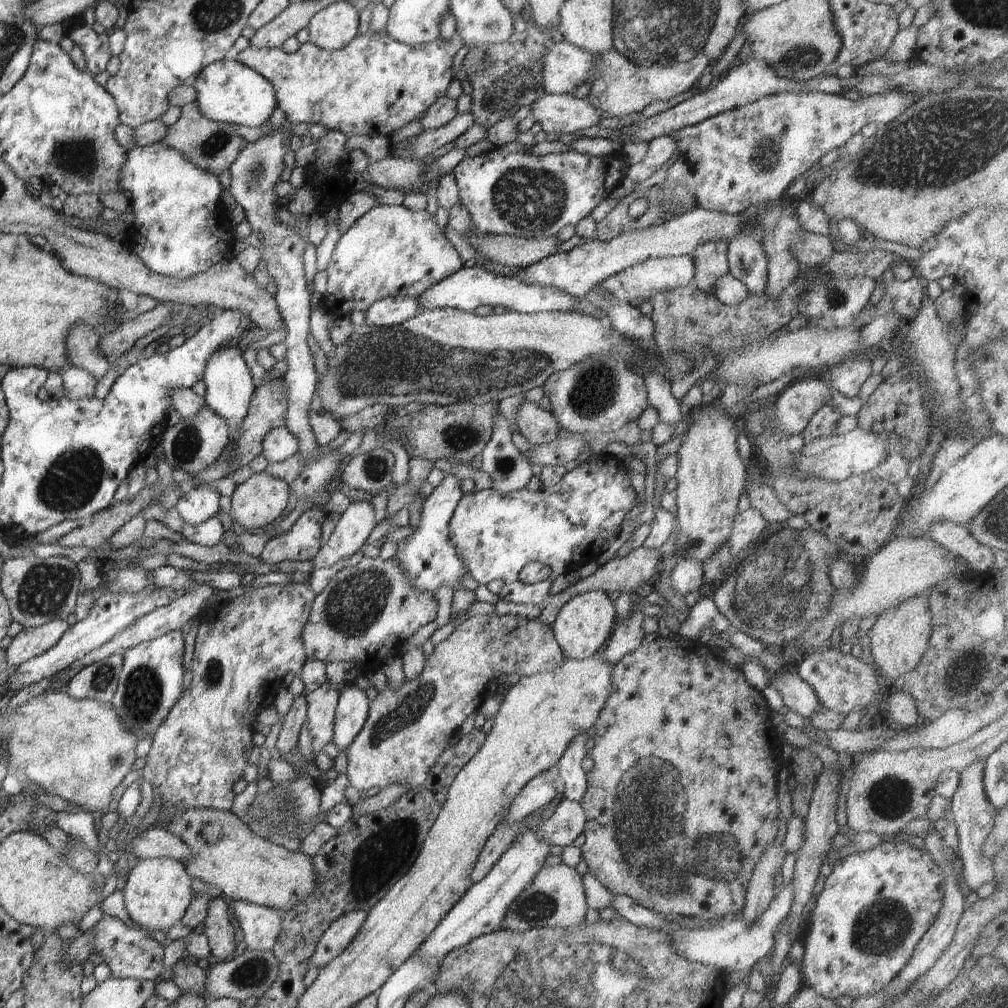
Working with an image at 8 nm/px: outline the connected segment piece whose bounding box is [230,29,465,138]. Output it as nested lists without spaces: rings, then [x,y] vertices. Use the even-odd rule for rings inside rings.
[[[368,29],[363,36],[358,35],[339,51],[327,51],[308,42],[300,45],[295,53],[285,53],[280,47],[249,46],[238,54],[231,53],[230,57],[253,68],[272,84],[277,106],[286,113],[292,124],[310,122],[322,124],[330,131],[341,131],[347,136],[368,134],[390,138],[392,132],[412,120],[420,120],[429,106],[446,96],[454,74],[452,60],[464,45],[458,29],[455,29],[451,39],[440,38],[419,45],[399,43],[386,30],[375,33]]]

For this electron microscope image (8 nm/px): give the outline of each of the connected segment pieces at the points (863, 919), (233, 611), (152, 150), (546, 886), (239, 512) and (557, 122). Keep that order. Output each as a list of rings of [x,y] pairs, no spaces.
[[[898,840],[881,842],[869,851],[848,855],[846,858],[836,860],[832,865],[832,872],[827,874],[824,888],[816,898],[816,906],[807,919],[807,932],[802,938],[804,940],[804,955],[799,964],[802,986],[805,987],[806,984],[806,987],[813,988],[820,996],[833,1001],[839,996],[850,996],[853,999],[869,997],[883,991],[893,981],[893,978],[909,963],[918,941],[934,924],[942,906],[944,875],[942,869],[934,862],[925,848],[918,849],[917,846],[911,845],[909,842],[902,843]]]
[[[306,582],[271,584],[259,587],[245,586],[244,594],[234,597],[226,610],[210,622],[198,622],[198,633],[192,659],[192,681],[184,694],[174,703],[163,723],[158,727],[143,768],[142,778],[148,781],[162,798],[158,824],[167,821],[178,811],[187,808],[211,808],[230,811],[234,794],[232,786],[243,775],[248,750],[252,744],[253,722],[248,728],[249,714],[258,716],[276,700],[277,691],[288,672],[298,675],[306,661],[302,631],[309,622],[310,607],[315,593]]]
[[[156,143],[150,146],[146,145],[145,147],[134,146],[134,148],[127,151],[126,156],[126,162],[121,168],[119,188],[122,192],[128,192],[128,194],[130,194],[129,200],[132,201],[132,212],[136,215],[136,220],[134,220],[134,223],[130,226],[128,231],[130,231],[130,236],[133,238],[131,239],[133,251],[140,256],[144,261],[144,264],[149,266],[149,269],[152,272],[165,274],[167,277],[185,278],[194,276],[195,273],[206,272],[206,270],[213,267],[217,262],[231,256],[230,253],[232,252],[233,245],[236,242],[236,237],[234,235],[233,222],[227,214],[221,198],[223,188],[221,187],[216,175],[200,170],[190,161],[187,161],[181,152],[168,148],[164,143]]]
[[[564,863],[542,865],[531,883],[512,901],[501,928],[510,932],[524,932],[534,928],[572,928],[585,920],[589,904],[582,886],[582,879],[575,868]]]
[[[265,472],[254,473],[242,484],[236,485],[231,495],[230,518],[234,518],[245,529],[264,528],[282,516],[284,508],[288,506],[288,498],[290,498],[290,488],[283,480]]]
[[[548,92],[531,104],[530,116],[550,137],[572,134],[602,119],[588,99],[574,97],[571,93]]]

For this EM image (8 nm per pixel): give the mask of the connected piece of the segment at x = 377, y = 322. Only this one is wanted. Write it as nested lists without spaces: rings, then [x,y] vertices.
[[[386,297],[374,302],[365,312],[365,323],[373,327],[395,327],[420,313],[414,297]]]

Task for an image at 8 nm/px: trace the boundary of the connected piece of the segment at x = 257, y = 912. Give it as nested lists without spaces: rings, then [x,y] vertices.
[[[236,901],[231,907],[242,928],[246,946],[270,951],[280,932],[282,912],[246,901]]]

